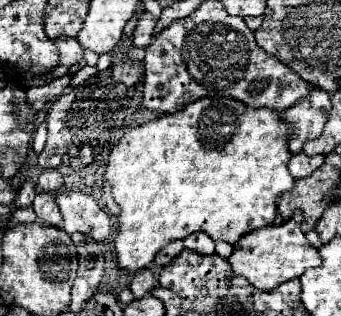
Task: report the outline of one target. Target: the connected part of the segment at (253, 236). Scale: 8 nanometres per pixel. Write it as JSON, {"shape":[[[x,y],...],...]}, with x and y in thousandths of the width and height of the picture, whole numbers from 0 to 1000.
{"shape":[[[850,690],[845,703],[833,703],[821,715],[786,715],[786,722],[721,741],[698,766],[698,785],[686,785],[669,829],[686,854],[686,867],[716,873],[745,911],[804,918],[827,892],[874,880],[903,848],[938,842],[938,804],[921,778],[903,772],[891,734],[880,728],[880,696],[868,703]]]}

